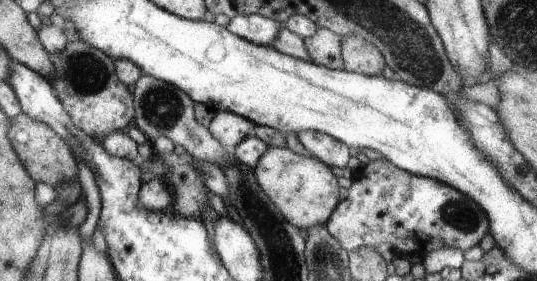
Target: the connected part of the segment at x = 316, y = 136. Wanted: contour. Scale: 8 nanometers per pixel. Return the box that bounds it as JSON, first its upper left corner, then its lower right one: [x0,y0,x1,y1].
[297,130,351,167]

